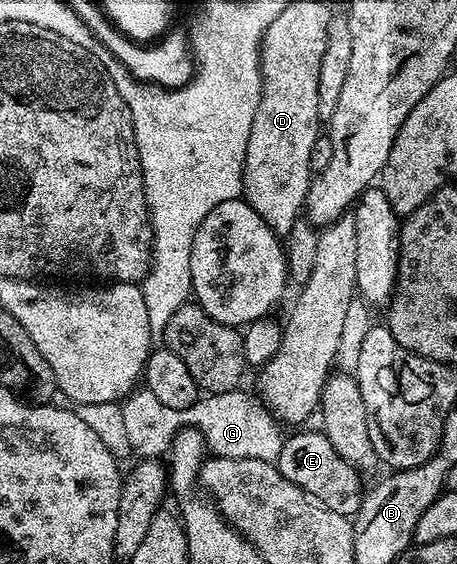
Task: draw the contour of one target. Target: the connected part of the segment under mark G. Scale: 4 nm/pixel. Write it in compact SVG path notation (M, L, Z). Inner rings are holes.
M144 388L136 389L127 396L122 403L123 423L126 429L126 436L133 452L141 458L161 458L171 449L174 438L184 428L195 428L199 430L201 437L204 438L206 449L213 455L227 458L254 458L256 461L271 461L276 463L279 454L282 453L282 446L285 441L284 434L280 430L281 426L272 412L261 404L253 395L249 396L236 388L231 391L212 392L198 397L196 402L186 408L186 410L172 409L166 406L155 394Z

